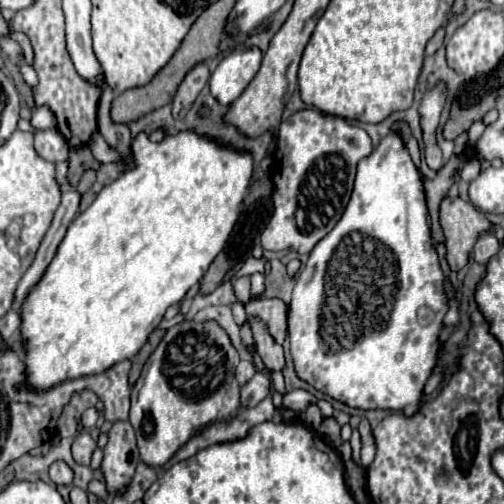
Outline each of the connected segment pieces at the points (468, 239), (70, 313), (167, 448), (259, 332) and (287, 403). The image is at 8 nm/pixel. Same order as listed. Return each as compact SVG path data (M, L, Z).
M445 197L439 205L439 223L445 235L447 263L451 271L467 265L469 253L481 231L493 231L493 225L471 203L461 197Z
M181 131L177 135L169 135L161 143L151 143L145 133L139 133L133 137L131 151L135 155L137 167L119 175L113 183L105 185L101 193L95 197L95 201L69 225L61 245L57 247L57 253L49 267L45 269L39 283L27 293L27 297L21 303L21 345L23 345L23 359L25 359L25 379L33 391L47 391L49 387L55 387L57 383L63 383L67 379L77 379L85 375L97 375L101 371L107 371L109 367L117 365L119 361L131 359L147 341L149 333L161 323L167 307L181 301L185 293L205 275L211 261L217 257L217 253L223 249L227 237L233 231L233 225L239 217L239 205L243 197L249 191L251 175L253 175L253 161L249 153L237 153L219 147L215 141L207 137L199 137L193 131Z
M181 321L181 323L173 325L173 327L169 327L169 331L165 333L165 337L163 337L161 343L157 345L157 349L155 349L155 351L151 353L151 357L147 359L147 363L145 363L145 367L143 367L143 371L141 371L141 377L137 379L137 383L133 385L133 391L131 391L131 415L129 415L129 421L131 421L131 425L133 425L135 433L137 433L137 447L139 447L141 459L143 459L147 465L151 465L151 467L161 467L161 465L165 465L165 463L171 459L171 455L173 455L185 441L189 441L189 437L191 437L197 429L201 429L201 425L209 425L209 423L213 423L213 421L217 421L217 419L227 419L227 417L233 417L233 415L237 413L237 409L239 409L239 383L237 383L237 379L235 379L235 367L237 367L237 363L239 363L239 353L237 353L237 349L233 347L229 335L223 331L223 327L221 327L217 321L203 321L203 323L199 323L199 321Z
M247 317L247 323L251 325L253 331L253 341L259 357L263 359L265 367L271 371L281 371L285 367L285 357L283 357L283 347L275 343L275 339L269 335L265 323L257 317Z
M295 389L295 391L289 391L283 395L283 401L281 401L281 411L305 411L309 403L315 403L317 399L303 391L303 389Z

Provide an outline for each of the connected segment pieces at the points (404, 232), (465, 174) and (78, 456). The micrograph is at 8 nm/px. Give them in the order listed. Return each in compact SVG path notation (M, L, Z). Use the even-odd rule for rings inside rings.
M391 131L385 135L379 145L367 155L365 159L359 161L357 167L357 177L355 177L355 187L351 201L339 219L339 223L333 227L331 233L327 233L315 249L309 253L307 263L299 271L299 277L293 287L293 299L289 303L289 341L291 341L291 359L295 365L295 373L299 379L307 381L313 385L317 391L357 409L395 409L403 411L407 415L413 415L419 409L419 399L423 393L423 385L429 379L433 367L435 367L435 357L439 351L439 331L443 329L441 319L447 313L447 297L443 291L443 273L439 267L439 257L435 251L435 245L429 235L429 221L427 221L427 205L425 205L425 193L423 193L423 181L419 175L419 169L415 167L403 139L399 133Z
M469 159L469 163L465 163L465 167L461 171L461 179L471 183L479 175L479 169L481 169L481 163L477 159Z
M81 431L79 437L73 441L73 459L81 465L89 465L89 459L95 451L97 443L91 439L91 435L87 431Z

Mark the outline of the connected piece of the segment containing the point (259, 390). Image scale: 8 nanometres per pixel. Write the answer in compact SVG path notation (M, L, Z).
M255 373L253 379L249 379L243 387L241 387L241 405L245 407L255 407L261 399L265 399L269 395L271 389L271 381L267 375L263 373Z

